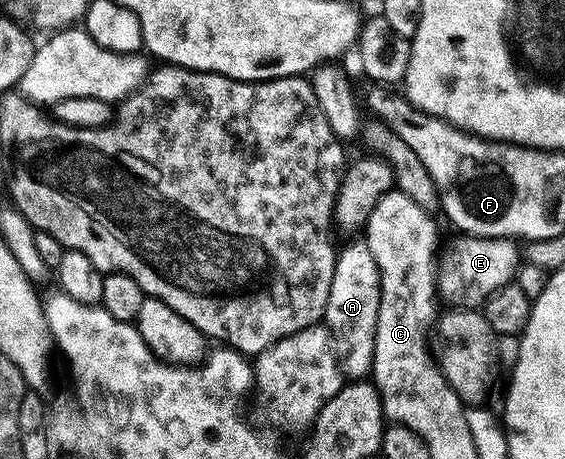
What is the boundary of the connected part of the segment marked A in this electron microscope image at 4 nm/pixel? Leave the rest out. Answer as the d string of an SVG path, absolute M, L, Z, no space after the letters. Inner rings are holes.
M359 239L359 241L351 241L347 246L338 250L335 258L335 270L333 271L333 287L329 289L329 303L323 312L323 321L328 329L331 331L331 336L337 346L338 352L341 354L341 364L344 374L351 379L363 379L371 372L371 364L373 363L373 343L377 335L377 311L381 307L381 271L377 271L377 262L373 259L373 251L369 251L366 240Z

